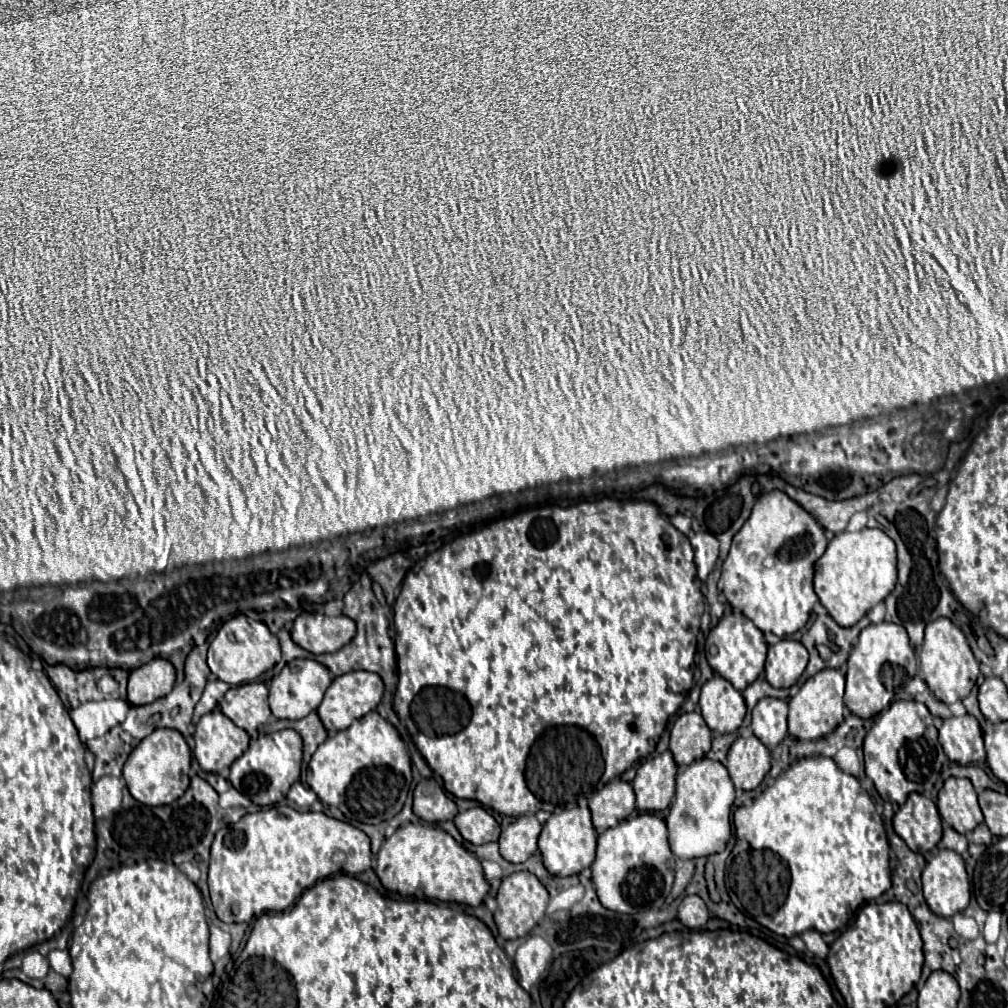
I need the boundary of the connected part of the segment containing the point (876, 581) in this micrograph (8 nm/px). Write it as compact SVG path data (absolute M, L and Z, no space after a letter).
M861 529L861 531L843 531L837 533L831 541L829 547L825 551L825 555L815 563L815 593L821 601L821 605L829 611L829 615L833 619L837 619L837 623L841 623L843 627L851 627L853 623L857 623L871 607L875 607L877 603L881 603L893 589L897 583L897 553L895 553L895 543L893 539L889 539L881 529Z

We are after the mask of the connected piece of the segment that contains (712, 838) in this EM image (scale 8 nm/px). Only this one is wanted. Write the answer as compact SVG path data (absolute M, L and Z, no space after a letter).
M701 759L683 767L677 775L675 801L671 803L667 815L669 845L675 857L693 859L711 855L725 849L725 843L731 837L731 805L735 801L735 789L729 777L729 771L719 761Z

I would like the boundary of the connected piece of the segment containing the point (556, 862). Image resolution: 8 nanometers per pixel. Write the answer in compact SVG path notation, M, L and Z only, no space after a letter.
M585 796L579 797L577 804L570 809L568 807L555 809L539 835L539 851L543 855L545 869L557 877L577 875L585 867L589 867L595 859L595 843L597 843L597 833L591 823L591 813Z

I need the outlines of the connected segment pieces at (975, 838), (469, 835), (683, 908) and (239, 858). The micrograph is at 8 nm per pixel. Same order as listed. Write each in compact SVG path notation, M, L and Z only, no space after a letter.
M981 823L981 825L977 825L975 829L973 829L973 833L971 833L971 841L973 843L983 843L983 845L989 845L991 843L991 839L993 839L993 835L991 835L991 831L989 831L989 827L985 825L985 823Z
M473 807L455 817L455 825L465 841L473 845L485 845L497 841L501 835L499 823L483 807Z
M687 895L679 905L679 921L689 929L701 929L709 919L709 911L701 897Z
M287 805L271 807L265 811L249 813L237 823L227 825L217 831L211 845L209 859L209 893L215 913L225 923L251 923L267 911L283 911L293 907L301 893L313 887L317 881L333 875L359 875L371 867L369 837L343 821L331 819L325 813L299 813Z

